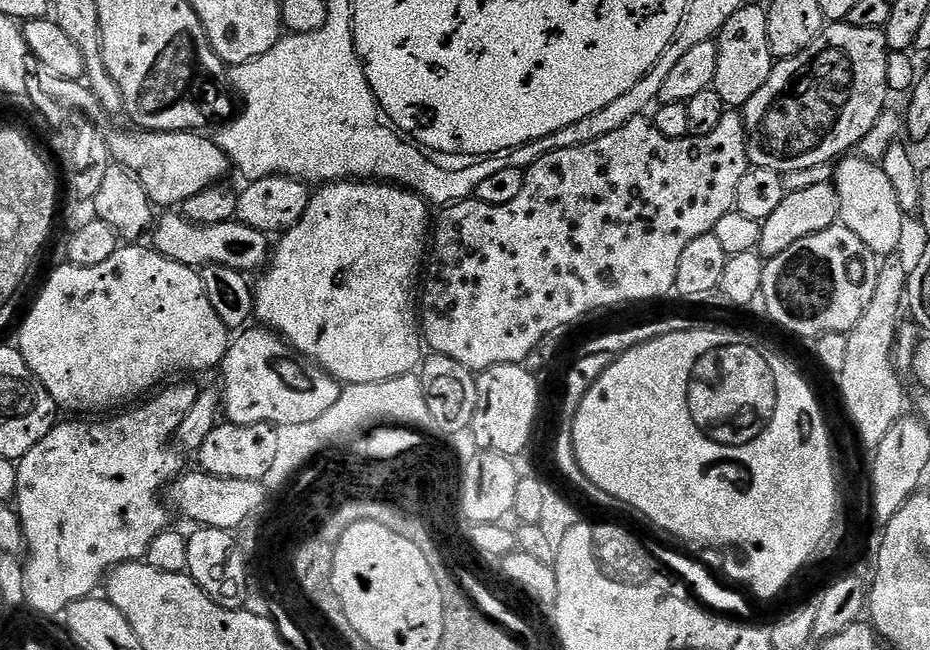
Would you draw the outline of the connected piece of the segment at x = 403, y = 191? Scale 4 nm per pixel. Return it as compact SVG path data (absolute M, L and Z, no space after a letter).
M338 180L335 184L325 184L312 192L312 200L306 206L306 214L293 228L288 229L275 241L270 263L263 269L264 280L256 280L255 319L261 325L267 326L274 332L279 332L301 356L307 356L313 364L325 368L341 385L369 384L370 382L386 382L399 376L415 373L421 367L422 328L418 323L418 285L422 280L422 265L426 260L426 249L430 244L430 220L428 224L428 201L417 196L408 188L387 182L370 180Z

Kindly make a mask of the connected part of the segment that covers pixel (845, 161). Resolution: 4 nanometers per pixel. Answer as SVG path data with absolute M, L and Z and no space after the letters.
M848 154L835 165L834 187L840 203L840 220L843 227L848 228L877 257L888 258L900 244L904 236L904 220L906 214L898 206L898 194L894 194L894 186L890 186L890 178L886 178L883 167L864 159L859 154Z

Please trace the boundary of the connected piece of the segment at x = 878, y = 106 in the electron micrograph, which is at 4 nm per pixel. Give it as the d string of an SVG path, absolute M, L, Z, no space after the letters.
M832 22L802 54L773 63L766 86L762 86L762 90L758 90L758 94L754 94L754 98L750 98L750 102L746 102L742 109L749 165L785 174L832 164L851 153L886 111L887 104L884 103L890 97L887 84L888 56L888 43L881 29Z

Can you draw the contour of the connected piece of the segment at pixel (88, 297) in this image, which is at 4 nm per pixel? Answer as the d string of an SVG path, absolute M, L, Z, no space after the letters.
M121 246L117 248L116 252L110 254L110 258L106 258L106 262L102 262L99 266L78 266L67 262L61 263L61 268L54 269L52 277L45 282L44 289L40 292L40 297L33 302L32 309L29 310L28 317L25 318L24 325L20 328L18 347L22 358L28 363L34 375L42 382L42 386L46 386L46 390L52 395L56 405L63 411L65 408L66 411L72 412L68 414L84 414L80 412L104 414L109 410L119 409L129 402L139 401L141 397L151 393L157 387L155 384L159 380L164 380L167 376L174 375L176 371L204 372L207 368L213 367L212 369L215 369L224 362L224 355L230 343L230 329L224 325L222 318L218 318L218 313L214 311L214 306L210 306L210 298L204 289L203 275L197 269L188 268L184 264L179 264L170 258L166 258L161 252L156 251L155 247L136 247L140 246Z

